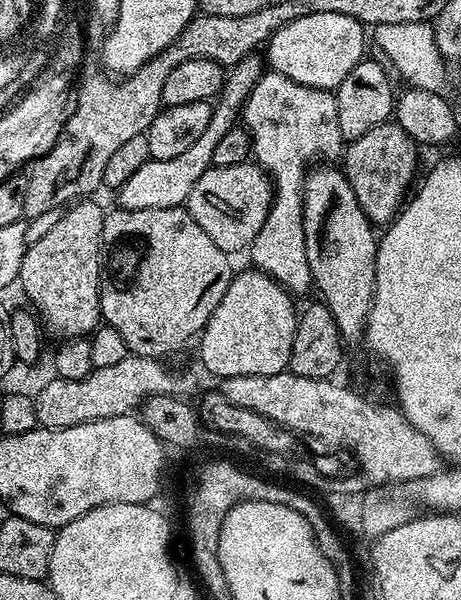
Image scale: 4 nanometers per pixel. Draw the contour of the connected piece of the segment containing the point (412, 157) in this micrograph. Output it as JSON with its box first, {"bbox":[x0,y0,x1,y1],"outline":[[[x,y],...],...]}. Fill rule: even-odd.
{"bbox":[342,122,417,225],"outline":[[[385,122],[374,126],[374,130],[366,130],[362,138],[351,141],[345,147],[342,153],[342,171],[354,190],[354,198],[358,198],[358,206],[362,206],[366,218],[373,225],[391,224],[403,209],[406,197],[417,179],[416,151],[416,141],[410,138],[410,134],[406,134],[406,130],[402,130],[402,126],[394,122]]]}

